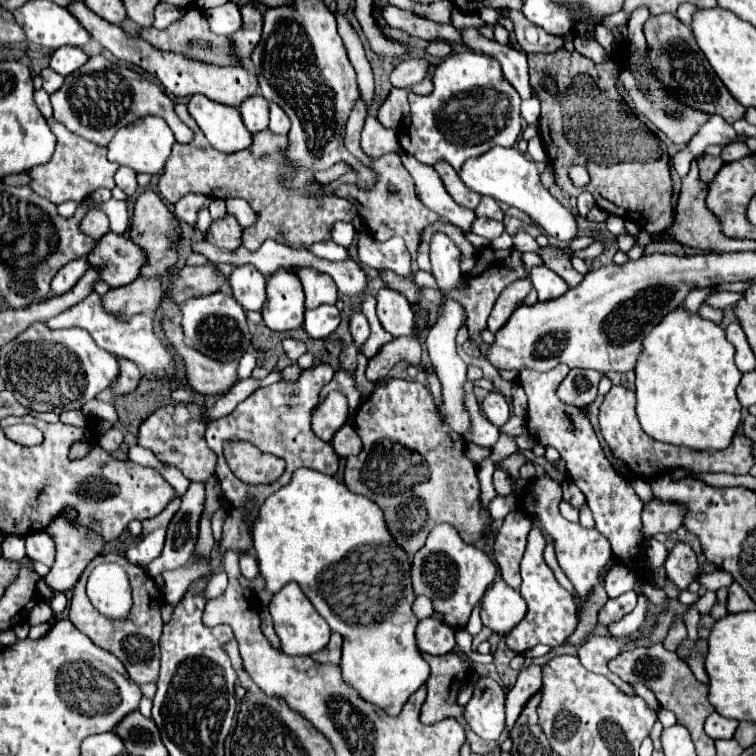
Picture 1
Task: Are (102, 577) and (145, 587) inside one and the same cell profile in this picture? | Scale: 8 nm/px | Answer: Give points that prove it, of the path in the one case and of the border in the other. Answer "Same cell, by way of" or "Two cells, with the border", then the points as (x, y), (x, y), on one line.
Two cells, with the border (131, 612), (133, 607), (132, 588), (127, 573), (122, 566), (113, 563), (100, 564), (91, 572), (86, 585)

